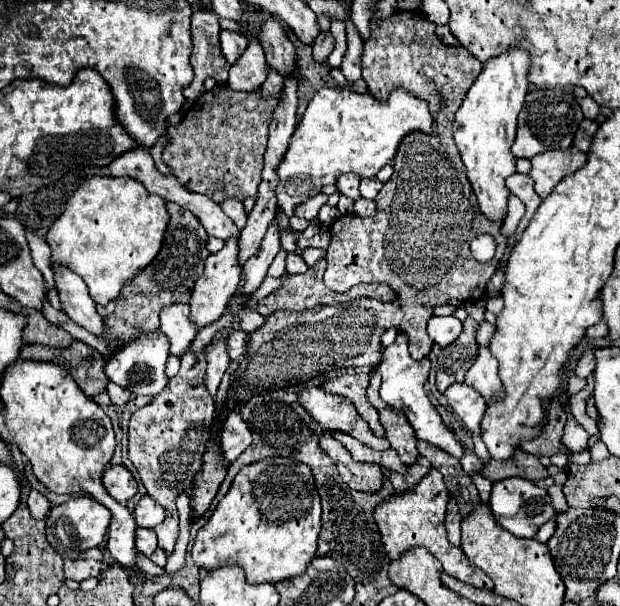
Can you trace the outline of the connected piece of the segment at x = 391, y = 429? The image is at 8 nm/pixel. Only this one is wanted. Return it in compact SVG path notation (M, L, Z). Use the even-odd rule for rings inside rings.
M374 370L368 386L368 400L370 404L380 412L380 422L386 430L386 440L392 444L392 448L398 452L400 460L406 466L412 466L418 458L418 450L416 450L416 436L412 426L408 424L408 420L404 418L404 414L400 414L400 410L392 410L386 406L386 402L378 396L378 388L380 388L380 374Z

